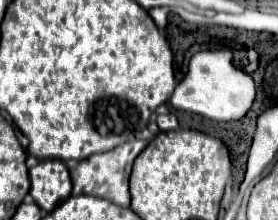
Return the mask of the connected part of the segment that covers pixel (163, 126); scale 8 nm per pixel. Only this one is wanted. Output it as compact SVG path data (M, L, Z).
M165 113L165 115L159 115L159 117L157 117L157 125L160 131L171 131L179 127L177 117L175 117L174 113Z

